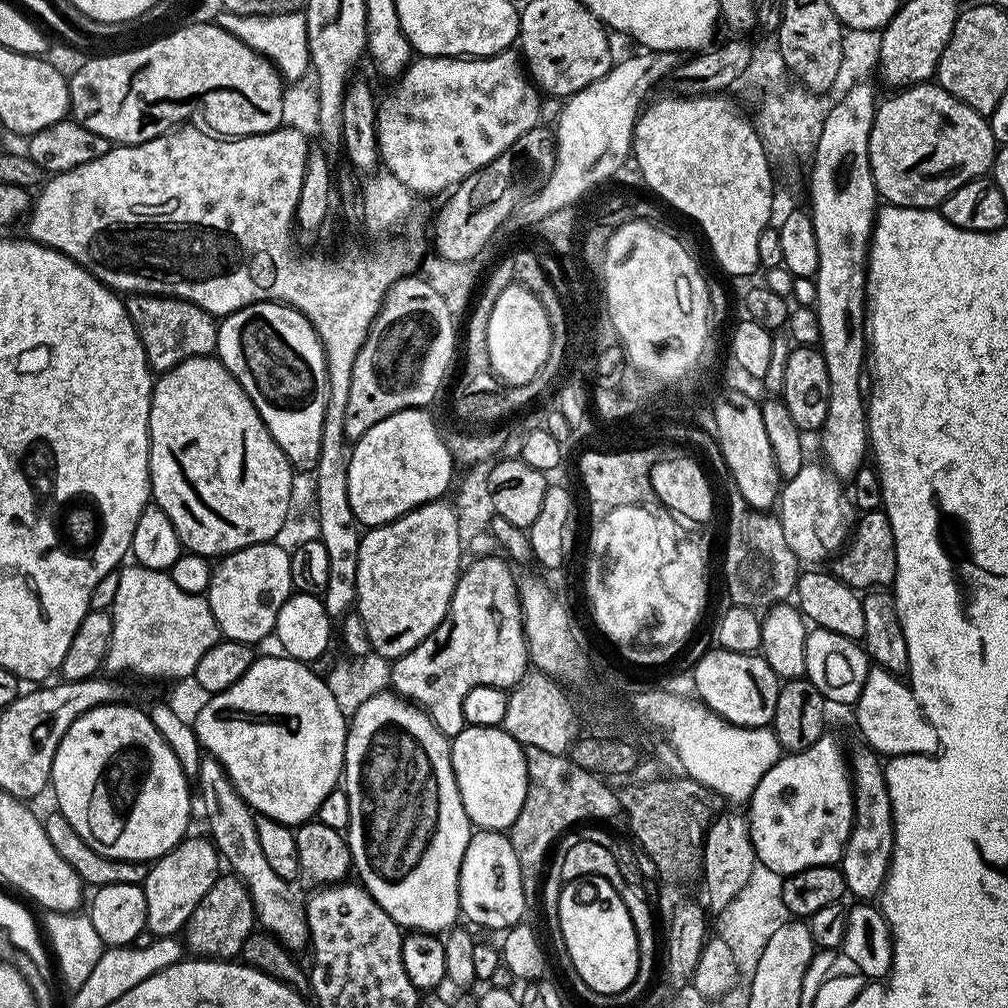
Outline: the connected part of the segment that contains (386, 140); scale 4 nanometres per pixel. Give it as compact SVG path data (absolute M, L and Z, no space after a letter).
M512 50L475 58L417 55L395 84L396 89L376 105L376 141L386 172L420 198L456 188L466 177L510 149L522 134L542 120L541 93L530 79L521 57Z

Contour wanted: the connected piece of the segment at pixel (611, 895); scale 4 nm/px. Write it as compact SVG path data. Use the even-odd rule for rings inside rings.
M580 876L569 880L559 889L556 897L558 906L558 922L560 933L564 939L566 950L570 954L570 962L574 962L574 970L590 990L603 996L618 994L618 990L626 990L640 969L642 953L640 953L641 937L634 930L634 922L630 918L630 910L620 897L620 889L615 888L606 878L601 876Z

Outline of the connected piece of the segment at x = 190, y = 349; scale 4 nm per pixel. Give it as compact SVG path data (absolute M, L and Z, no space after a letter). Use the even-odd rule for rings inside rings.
M132 294L127 297L126 307L153 373L168 372L184 360L215 353L217 321L194 302L178 300L175 296Z

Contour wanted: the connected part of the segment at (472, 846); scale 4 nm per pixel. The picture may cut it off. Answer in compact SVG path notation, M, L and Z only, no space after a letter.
M500 830L473 831L460 863L460 910L463 919L480 928L509 930L525 919L524 911L528 907L522 886L522 870L511 839Z

